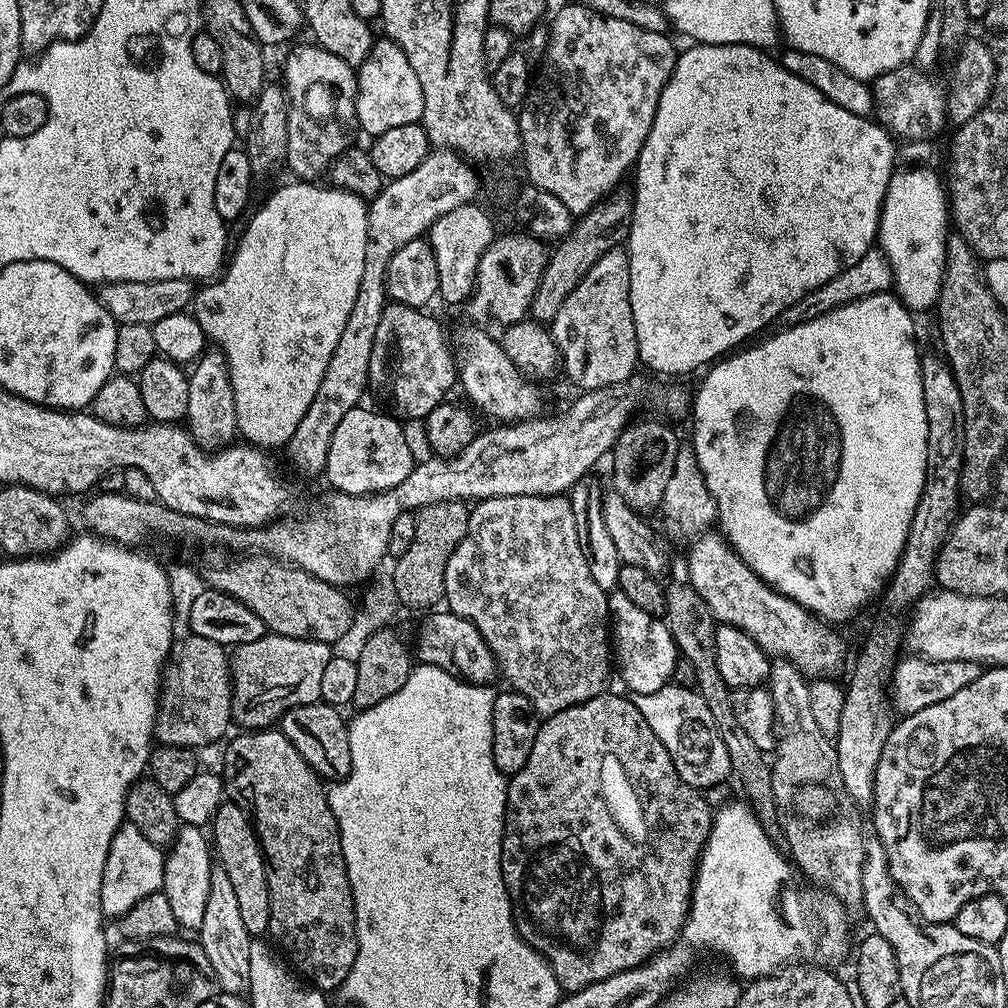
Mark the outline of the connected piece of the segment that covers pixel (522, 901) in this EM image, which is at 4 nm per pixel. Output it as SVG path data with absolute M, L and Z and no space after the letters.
M611 694L595 696L547 717L537 727L534 750L530 750L526 766L522 766L522 770L515 772L508 780L502 838L502 878L512 899L512 917L516 920L518 934L552 967L565 993L571 994L614 974L622 974L622 970L637 968L657 952L676 943L688 920L688 908L692 905L696 864L712 829L713 809L708 809L707 802L700 796L703 795L697 789L682 782L666 746L658 742L658 734L654 734L646 718L642 718L642 710L638 710L635 699L628 697L627 700L624 696Z

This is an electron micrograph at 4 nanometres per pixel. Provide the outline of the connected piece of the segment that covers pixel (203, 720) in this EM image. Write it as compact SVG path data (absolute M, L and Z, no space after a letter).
M185 634L181 640L179 637L162 669L155 739L170 746L201 750L215 740L223 741L229 735L228 727L233 724L232 665L225 645L191 634Z

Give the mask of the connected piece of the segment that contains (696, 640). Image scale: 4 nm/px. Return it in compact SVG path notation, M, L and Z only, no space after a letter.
M687 581L668 582L665 585L664 597L667 600L666 623L671 630L673 640L678 647L681 657L694 664L697 671L696 690L700 693L710 712L731 712L733 710L731 693L728 684L722 681L718 671L717 654L715 653L714 634L717 621L712 611L702 601L701 595Z

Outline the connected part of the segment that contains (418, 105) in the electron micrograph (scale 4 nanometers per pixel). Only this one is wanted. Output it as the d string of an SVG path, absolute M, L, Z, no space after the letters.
M377 39L356 73L356 123L359 131L369 132L369 137L375 138L386 134L386 130L394 130L394 126L419 124L423 118L422 86L406 54L393 40Z

